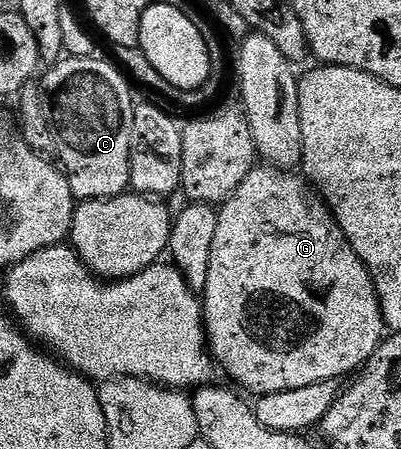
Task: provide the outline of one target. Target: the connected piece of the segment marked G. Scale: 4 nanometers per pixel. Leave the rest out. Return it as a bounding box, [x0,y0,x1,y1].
[201,168,385,396]

